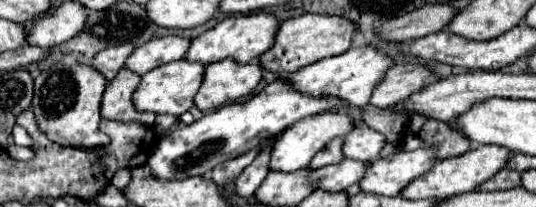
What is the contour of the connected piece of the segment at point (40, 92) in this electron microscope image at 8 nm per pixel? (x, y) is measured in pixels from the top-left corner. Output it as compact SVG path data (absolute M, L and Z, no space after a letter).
M59 64L51 66L47 72L41 72L35 78L35 94L31 102L31 110L35 114L37 126L45 136L57 144L95 150L109 144L109 138L99 130L99 106L101 92L105 92L107 80L91 66L79 64L71 68L61 68Z

